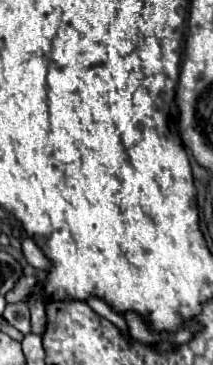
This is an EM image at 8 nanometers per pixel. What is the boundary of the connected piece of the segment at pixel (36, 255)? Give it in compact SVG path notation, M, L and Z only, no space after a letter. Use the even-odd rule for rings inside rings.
M31 238L23 240L23 256L37 270L51 270L53 268L53 262L39 250L39 246Z

